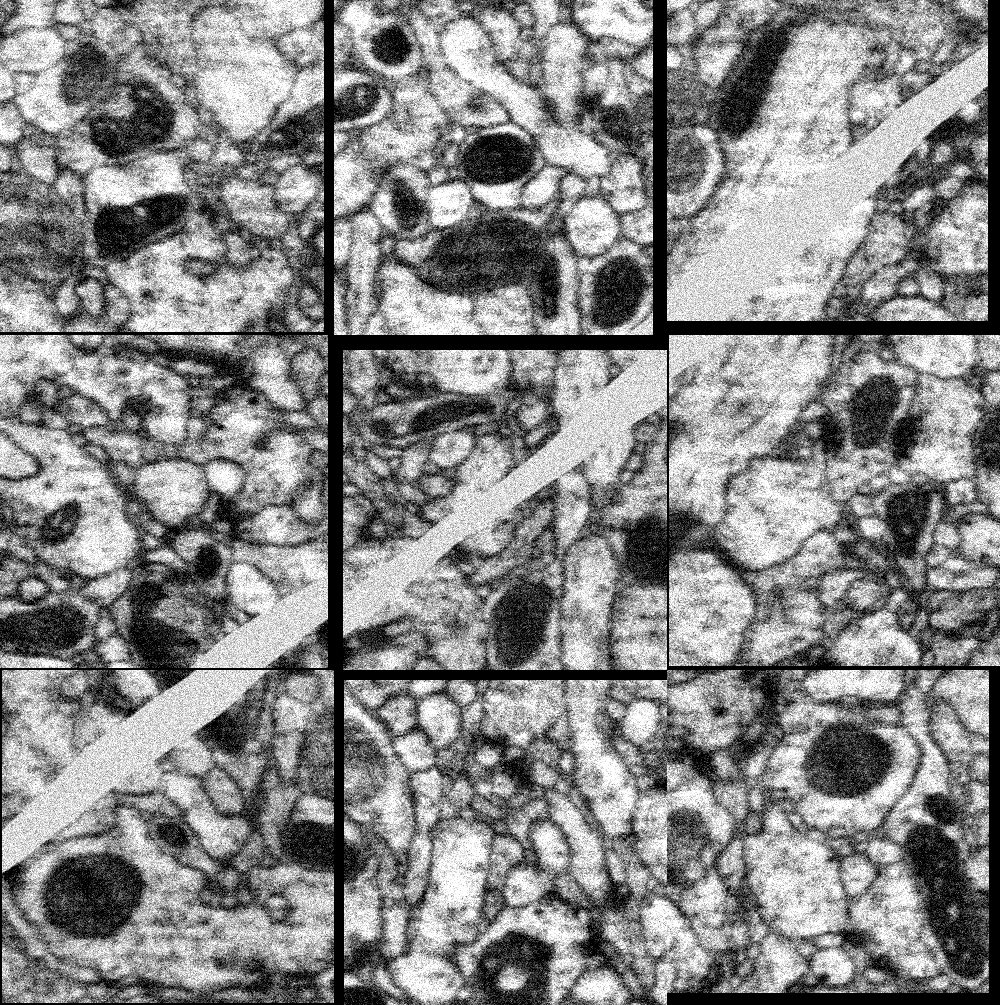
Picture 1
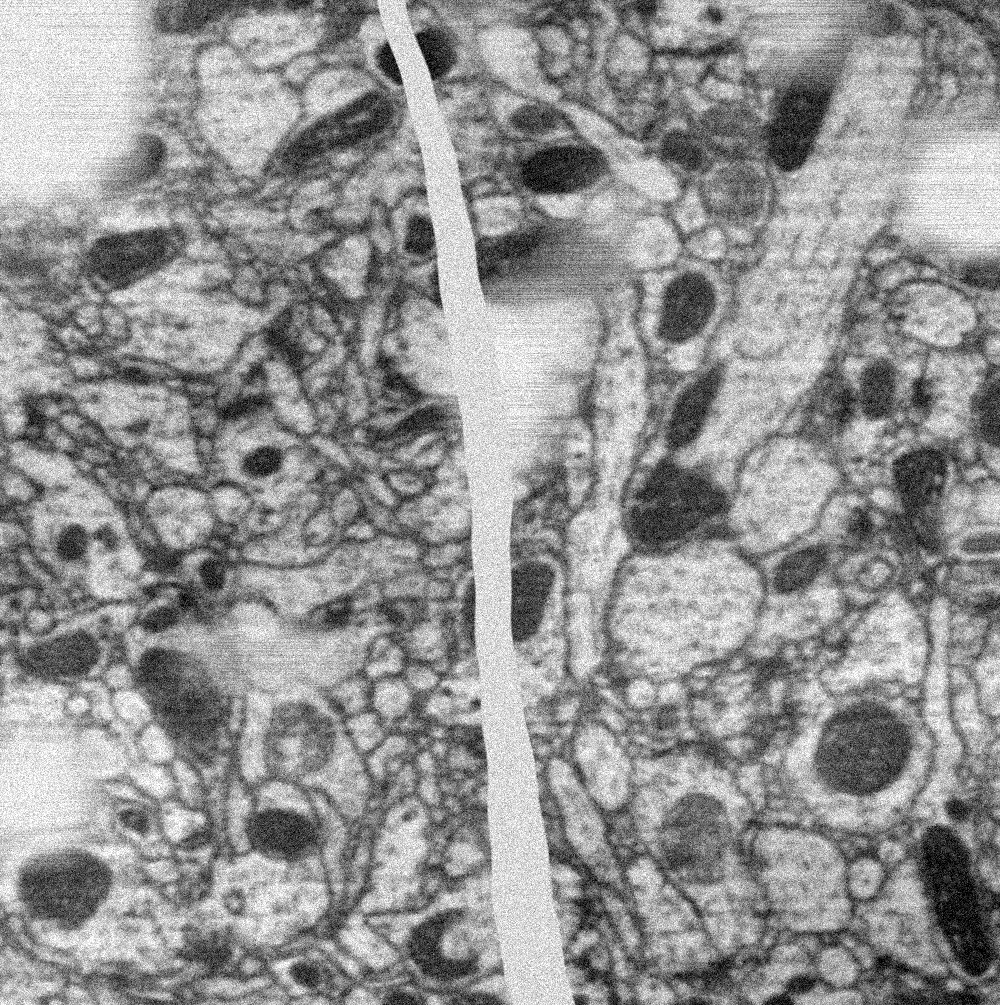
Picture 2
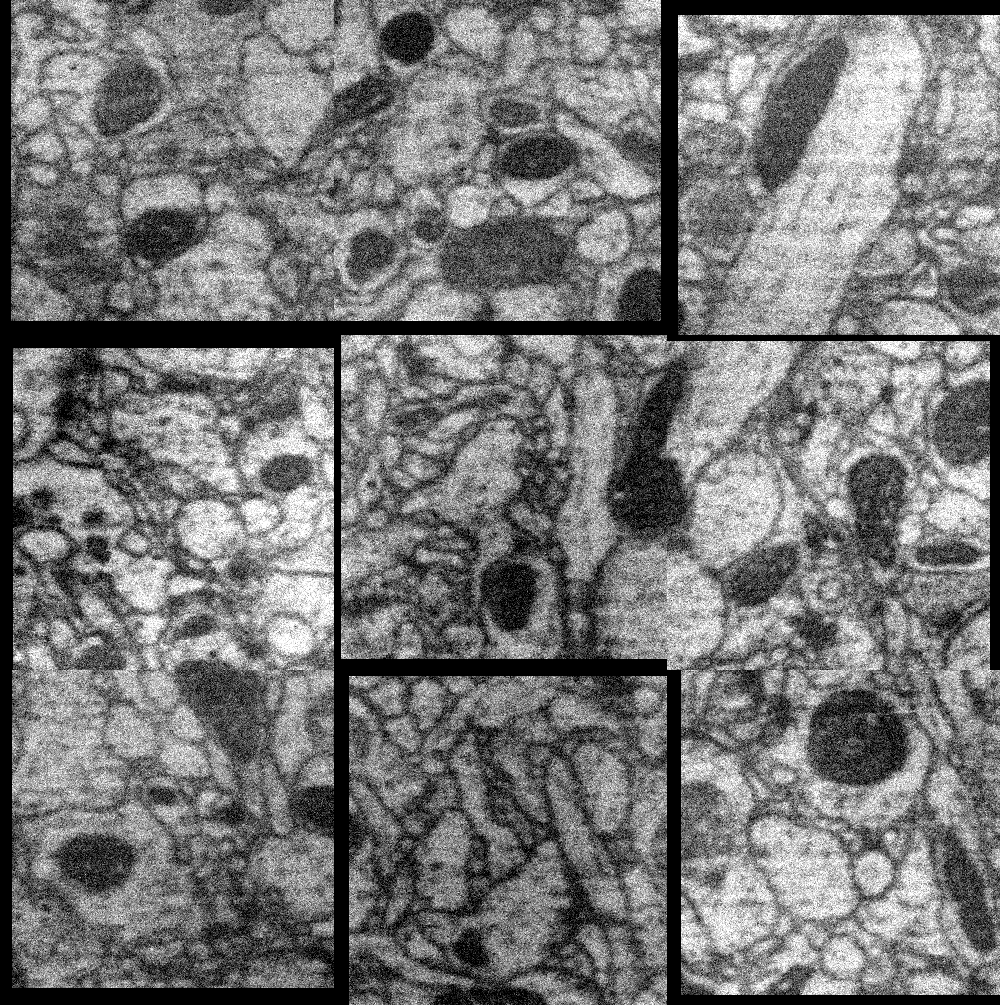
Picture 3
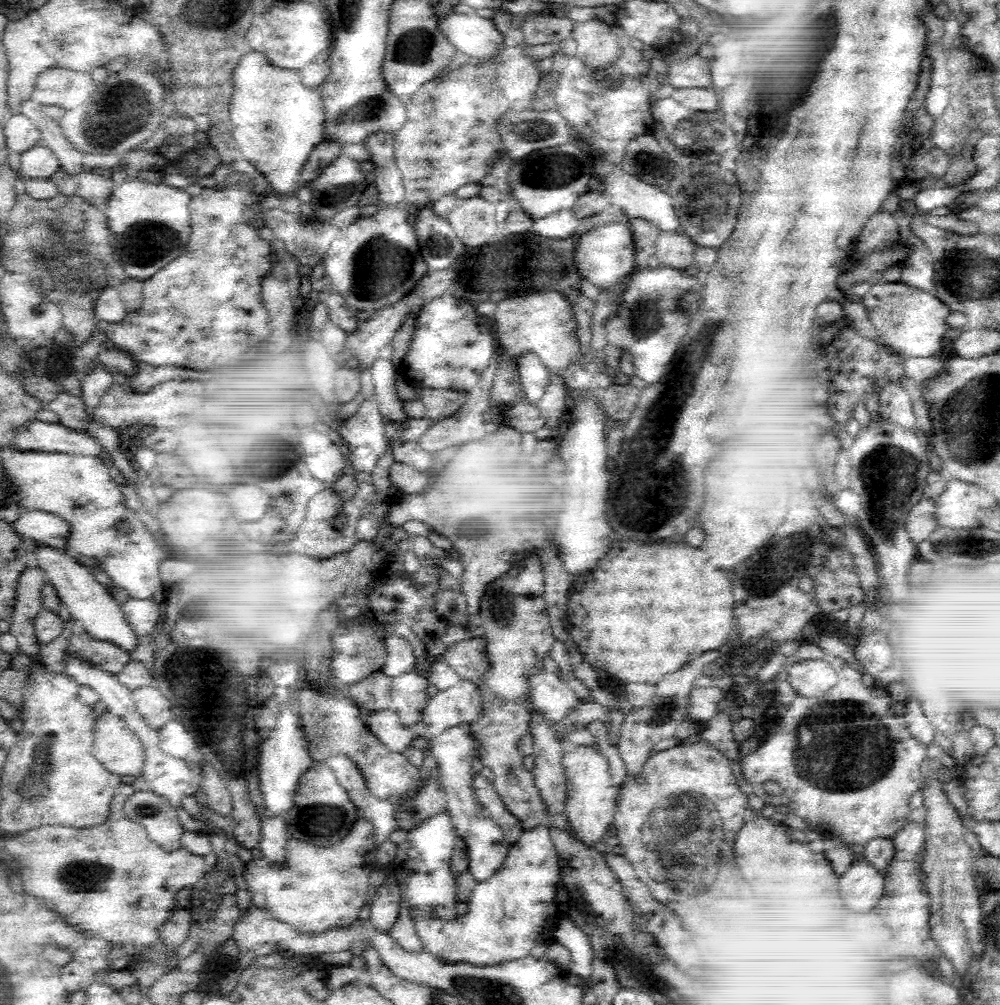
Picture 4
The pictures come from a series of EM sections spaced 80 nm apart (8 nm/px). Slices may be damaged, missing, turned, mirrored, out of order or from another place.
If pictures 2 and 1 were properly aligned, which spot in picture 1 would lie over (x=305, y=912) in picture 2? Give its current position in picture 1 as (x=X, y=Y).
(x=361, y=937)

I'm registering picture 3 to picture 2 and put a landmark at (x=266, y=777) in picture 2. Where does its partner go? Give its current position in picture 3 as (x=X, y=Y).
(x=303, y=755)

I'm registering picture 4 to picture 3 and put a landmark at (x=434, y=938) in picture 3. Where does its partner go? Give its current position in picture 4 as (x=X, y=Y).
(x=419, y=932)

